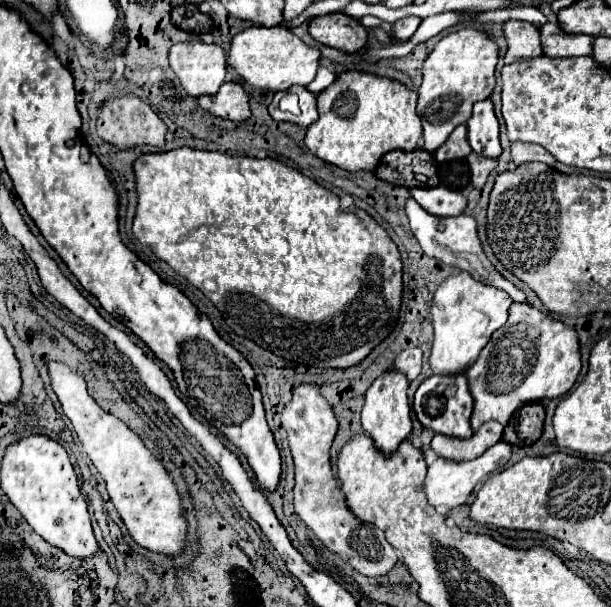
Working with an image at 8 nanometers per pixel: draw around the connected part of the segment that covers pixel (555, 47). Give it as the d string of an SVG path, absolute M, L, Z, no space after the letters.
M549 22L541 28L541 44L549 58L593 56L593 36L569 36L557 24Z

